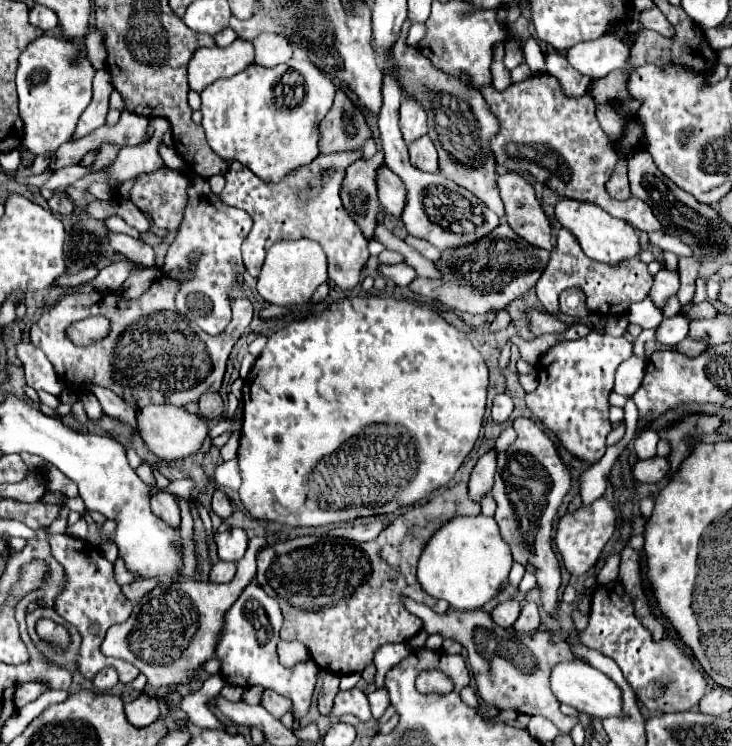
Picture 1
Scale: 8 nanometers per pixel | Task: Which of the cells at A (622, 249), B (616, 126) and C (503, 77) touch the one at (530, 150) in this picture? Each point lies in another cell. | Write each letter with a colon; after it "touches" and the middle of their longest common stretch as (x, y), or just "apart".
A: touches (602, 209)
B: touches (600, 126)
C: touches (499, 89)

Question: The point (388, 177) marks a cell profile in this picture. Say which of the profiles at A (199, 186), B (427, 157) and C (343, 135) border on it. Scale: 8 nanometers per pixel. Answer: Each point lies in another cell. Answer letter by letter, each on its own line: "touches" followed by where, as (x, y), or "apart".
A: apart
B: apart
C: apart

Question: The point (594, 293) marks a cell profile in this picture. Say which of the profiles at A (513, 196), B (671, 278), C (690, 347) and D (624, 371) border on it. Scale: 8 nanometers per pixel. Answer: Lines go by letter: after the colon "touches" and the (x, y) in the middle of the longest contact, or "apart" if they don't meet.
A: touches (553, 242)
B: touches (650, 286)
C: apart
D: apart

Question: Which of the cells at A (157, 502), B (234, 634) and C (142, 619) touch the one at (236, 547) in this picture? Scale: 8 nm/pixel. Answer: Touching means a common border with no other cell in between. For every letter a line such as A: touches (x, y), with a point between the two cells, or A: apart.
A: apart
B: apart
C: touches (244, 552)

